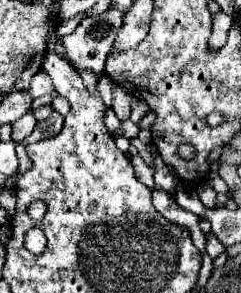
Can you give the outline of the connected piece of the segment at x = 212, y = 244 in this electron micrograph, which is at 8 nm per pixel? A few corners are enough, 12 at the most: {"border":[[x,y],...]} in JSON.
{"border":[[213,233],[207,235],[207,255],[211,259],[225,251],[225,247],[215,239]]}

